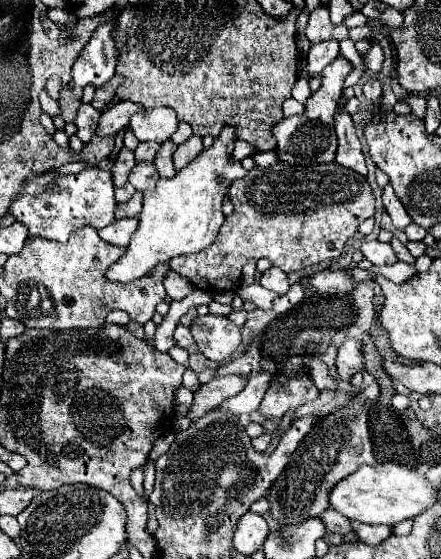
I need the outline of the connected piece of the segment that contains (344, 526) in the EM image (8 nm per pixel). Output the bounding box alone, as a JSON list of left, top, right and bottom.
[321,510,353,534]

